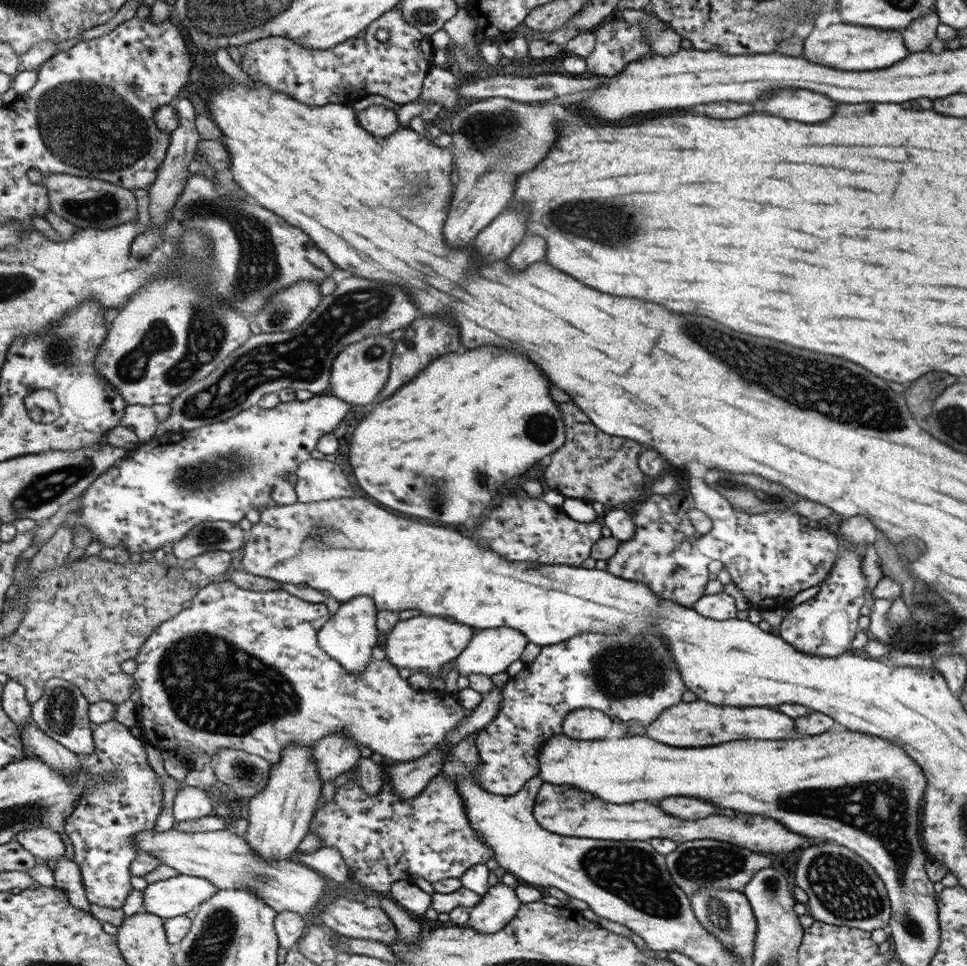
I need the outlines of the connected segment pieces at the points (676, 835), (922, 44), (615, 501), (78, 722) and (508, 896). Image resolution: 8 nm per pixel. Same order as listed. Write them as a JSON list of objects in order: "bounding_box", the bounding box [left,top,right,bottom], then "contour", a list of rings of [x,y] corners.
[{"bounding_box":[533,783,827,854],"contour":[[[544,783],[535,798],[533,815],[536,822],[556,834],[573,836],[577,839],[614,840],[614,841],[649,841],[663,838],[674,842],[688,842],[700,839],[716,839],[746,848],[755,853],[790,854],[810,846],[820,846],[827,840],[800,835],[790,831],[784,823],[766,815],[737,814],[731,818],[725,815],[713,815],[698,820],[682,820],[668,815],[660,806],[648,801],[634,801],[626,804],[614,804],[588,794],[572,785]]]},{"bounding_box":[902,12,939,52],"contour":[[[928,12],[928,16],[922,16],[912,20],[908,26],[902,30],[904,36],[904,46],[908,52],[922,52],[930,44],[936,43],[936,28],[939,24],[939,16],[934,12]]]},{"bounding_box":[544,403,646,510],"contour":[[[574,403],[558,404],[558,408],[564,416],[566,440],[550,455],[550,464],[544,470],[545,481],[551,490],[590,504],[599,502],[607,510],[640,498],[646,482],[638,464],[643,446],[635,440],[601,431]]]},{"bounding_box":[31,678,95,754],"contour":[[[60,678],[48,680],[43,688],[43,695],[31,704],[31,717],[37,728],[52,740],[68,748],[74,754],[92,754],[95,740],[92,740],[88,720],[88,700],[83,691],[71,681]]]},{"bounding_box":[465,882,521,933],"contour":[[[498,882],[482,895],[482,899],[471,908],[465,926],[482,933],[502,930],[516,916],[521,902],[513,886]]]}]

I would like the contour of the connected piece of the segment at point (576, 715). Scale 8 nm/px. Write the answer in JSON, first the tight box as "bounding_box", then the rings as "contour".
{"bounding_box":[563,708,612,740],"contour":[[[578,708],[566,715],[563,736],[574,740],[606,739],[612,728],[611,717],[594,708]]]}

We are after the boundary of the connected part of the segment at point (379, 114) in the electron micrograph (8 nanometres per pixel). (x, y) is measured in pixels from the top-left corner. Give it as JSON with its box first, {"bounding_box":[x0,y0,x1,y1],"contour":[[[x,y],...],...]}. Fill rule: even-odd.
{"bounding_box":[355,106,401,137],"contour":[[[370,106],[356,111],[355,116],[360,126],[376,137],[388,137],[401,129],[396,118],[396,111],[384,106]]]}

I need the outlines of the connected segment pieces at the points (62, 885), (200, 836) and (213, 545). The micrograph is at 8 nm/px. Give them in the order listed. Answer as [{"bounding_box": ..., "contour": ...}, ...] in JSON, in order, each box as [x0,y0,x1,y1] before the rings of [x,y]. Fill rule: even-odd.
[{"bounding_box":[53,853,91,912],"contour":[[[64,853],[63,858],[57,860],[56,868],[53,870],[54,885],[56,888],[66,892],[71,898],[72,905],[80,908],[82,912],[90,912],[91,902],[86,898],[84,883],[82,883],[82,872],[74,859],[68,858]]]},{"bounding_box":[134,828,324,916],"contour":[[[173,828],[156,832],[153,829],[137,835],[134,844],[137,853],[152,853],[160,859],[161,864],[174,868],[179,874],[210,880],[219,890],[246,888],[278,913],[290,911],[304,916],[312,912],[312,908],[324,896],[324,878],[318,876],[314,869],[294,859],[268,861],[254,851],[243,836],[226,828],[208,832],[180,832]]]},{"bounding_box":[173,521,244,560],"contour":[[[204,521],[173,544],[173,554],[180,560],[190,560],[204,552],[220,550],[231,553],[242,548],[243,544],[244,530],[238,523]]]}]

